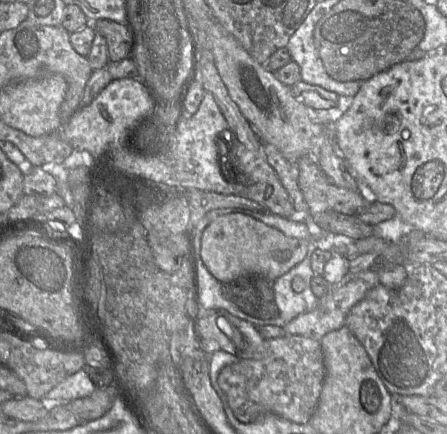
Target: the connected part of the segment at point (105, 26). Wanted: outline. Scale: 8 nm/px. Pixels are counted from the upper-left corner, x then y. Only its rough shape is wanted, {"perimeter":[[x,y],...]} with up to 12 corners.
{"perimeter":[[124,23],[90,24],[105,38],[110,62],[130,56],[133,39]]}

